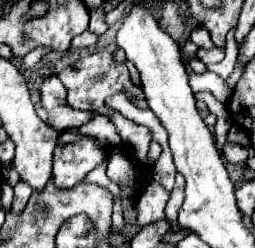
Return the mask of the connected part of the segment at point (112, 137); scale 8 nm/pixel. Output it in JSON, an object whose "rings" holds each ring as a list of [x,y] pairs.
{"rings":[[[97,115],[85,123],[85,125],[80,126],[79,133],[81,135],[96,137],[104,144],[121,144],[121,138],[119,137],[115,126],[103,115]]]}

